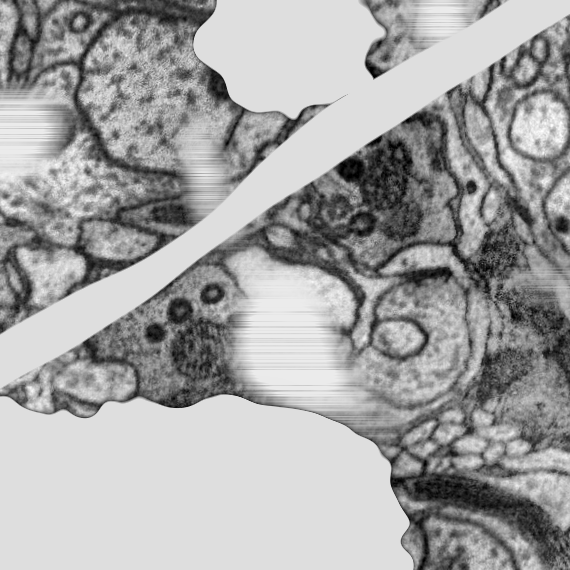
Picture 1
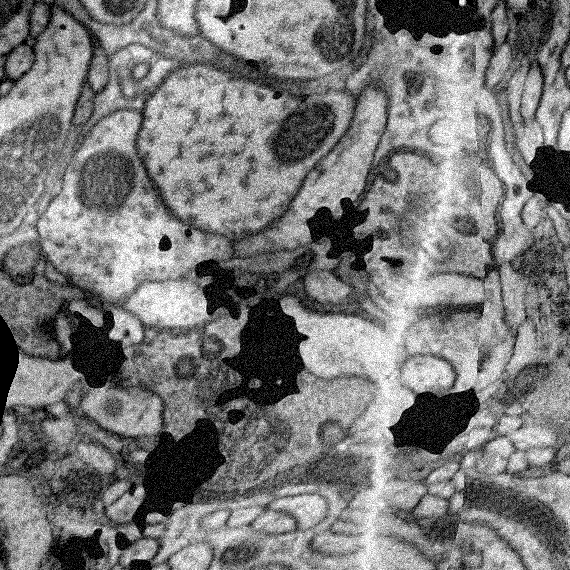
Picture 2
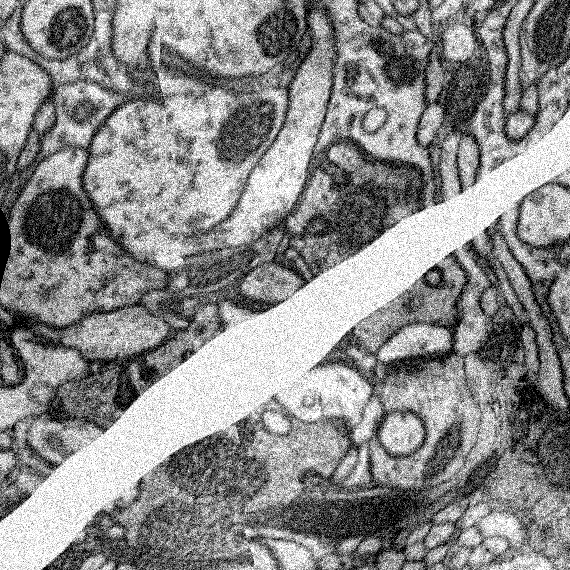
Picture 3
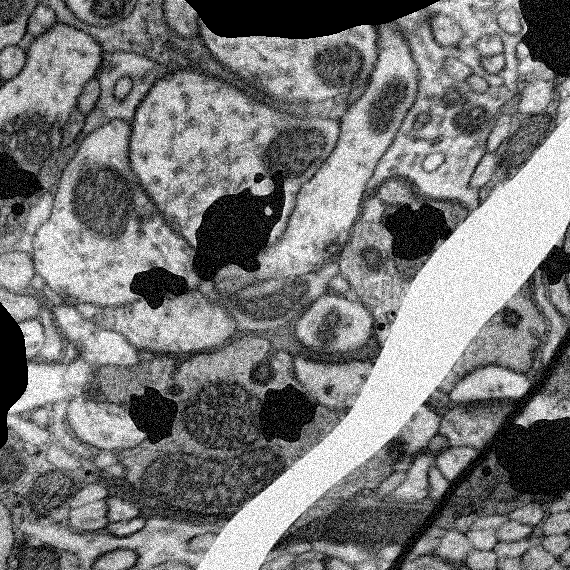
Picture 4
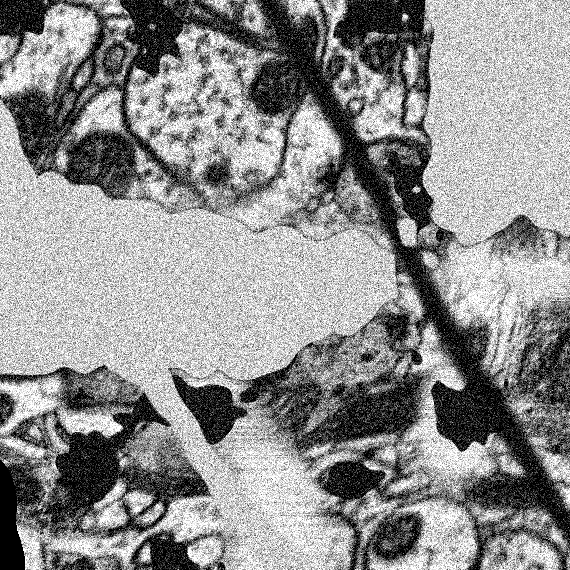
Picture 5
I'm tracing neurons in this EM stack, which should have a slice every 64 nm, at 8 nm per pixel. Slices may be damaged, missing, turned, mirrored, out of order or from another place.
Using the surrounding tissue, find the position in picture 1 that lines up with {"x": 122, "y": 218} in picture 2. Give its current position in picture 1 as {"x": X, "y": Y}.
{"x": 65, "y": 164}

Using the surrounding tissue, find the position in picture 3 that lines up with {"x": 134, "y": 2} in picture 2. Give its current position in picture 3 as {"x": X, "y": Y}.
{"x": 81, "y": 38}

